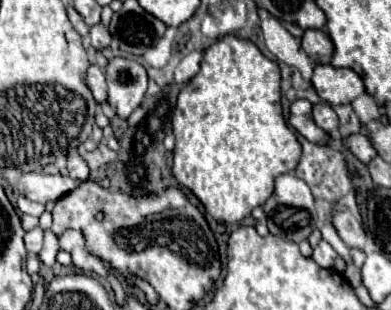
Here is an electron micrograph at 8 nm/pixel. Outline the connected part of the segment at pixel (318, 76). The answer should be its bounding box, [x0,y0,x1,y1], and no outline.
[311,65,365,105]

